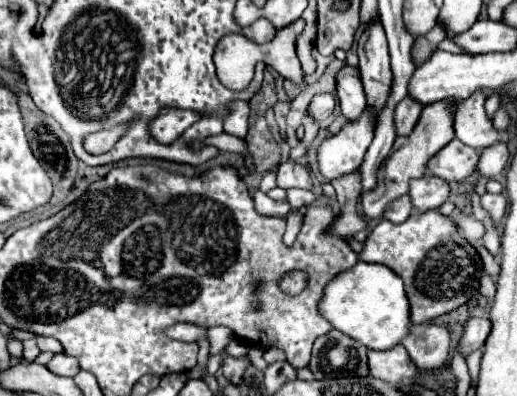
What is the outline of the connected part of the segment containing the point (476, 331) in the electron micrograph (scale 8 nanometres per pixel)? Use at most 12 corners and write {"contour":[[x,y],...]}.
{"contour":[[470,318],[460,340],[462,354],[482,348],[490,336],[488,318]]}

